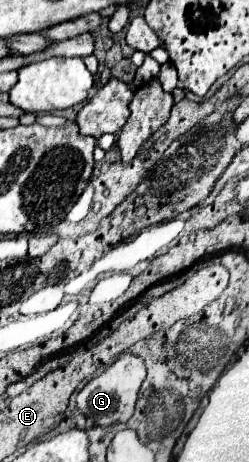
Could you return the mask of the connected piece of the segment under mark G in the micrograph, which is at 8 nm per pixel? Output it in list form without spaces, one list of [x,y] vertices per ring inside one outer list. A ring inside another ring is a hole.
[[[122,354],[104,374],[92,378],[76,396],[76,406],[78,410],[94,424],[94,426],[102,426],[108,428],[116,422],[128,422],[134,406],[136,406],[136,394],[142,386],[142,380],[146,378],[146,368],[144,362],[134,356],[134,354]]]

